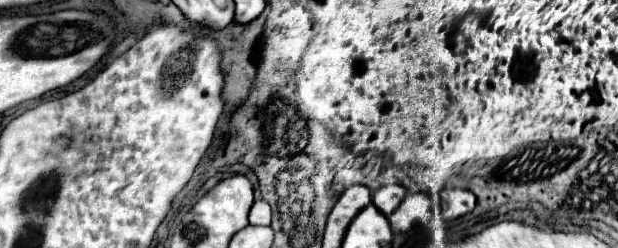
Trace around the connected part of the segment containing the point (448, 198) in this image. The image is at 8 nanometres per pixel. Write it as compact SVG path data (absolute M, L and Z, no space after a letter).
M453 188L453 190L443 190L441 192L441 210L443 210L443 220L455 220L463 214L473 212L475 208L475 196L469 190Z

